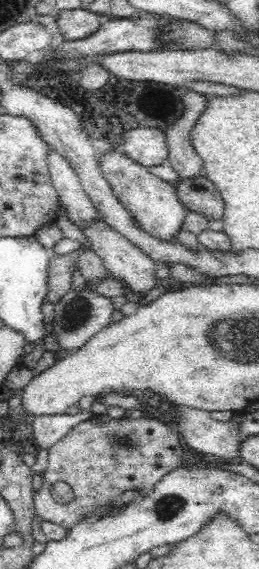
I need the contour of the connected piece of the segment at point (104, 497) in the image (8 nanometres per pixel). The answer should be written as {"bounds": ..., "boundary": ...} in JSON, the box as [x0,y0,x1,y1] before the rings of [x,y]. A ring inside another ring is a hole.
{"bounds":[32,412,182,529],"boundary":[[[108,412],[93,415],[88,421],[78,423],[72,430],[48,450],[48,464],[42,474],[42,485],[32,494],[35,513],[44,522],[52,522],[64,529],[72,529],[84,520],[105,520],[109,515],[114,499],[122,493],[136,491],[140,497],[148,497],[154,491],[154,484],[172,470],[180,462],[182,450],[179,446],[178,431],[162,423],[161,419],[144,413],[138,419],[125,417],[110,417]],[[54,483],[66,483],[72,487],[72,500],[59,504],[53,501],[50,487]]]}

